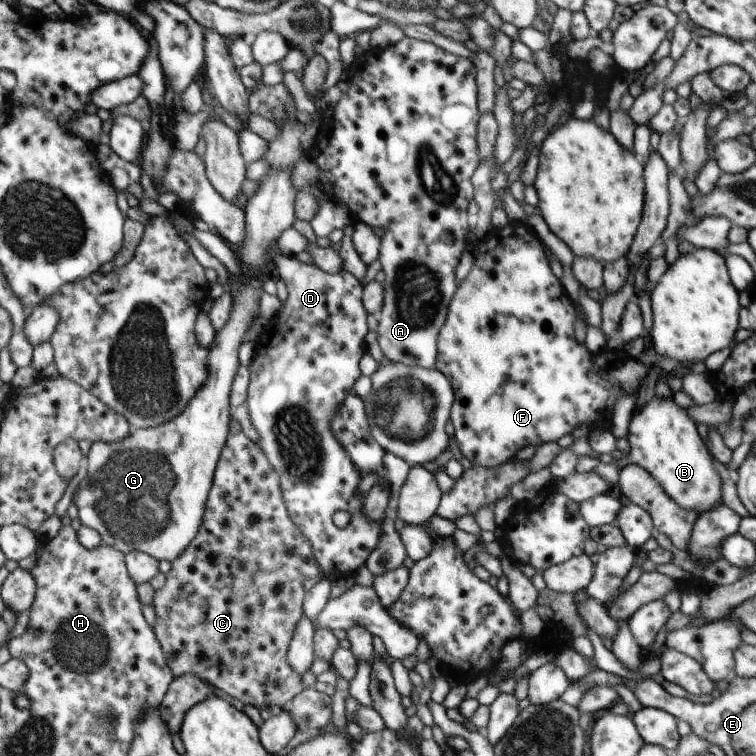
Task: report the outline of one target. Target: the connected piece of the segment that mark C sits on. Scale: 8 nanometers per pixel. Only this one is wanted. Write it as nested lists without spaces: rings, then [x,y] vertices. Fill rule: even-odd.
[[[232,419],[229,425],[227,442],[221,451],[219,462],[215,469],[213,484],[207,497],[202,525],[199,527],[196,537],[183,551],[183,554],[180,554],[180,557],[172,562],[172,568],[166,574],[164,586],[155,590],[153,602],[151,603],[154,611],[156,611],[156,623],[153,630],[158,643],[161,645],[164,657],[167,659],[168,667],[173,673],[173,677],[192,674],[208,685],[222,690],[222,692],[225,692],[232,698],[239,700],[245,706],[254,706],[258,709],[264,706],[278,706],[285,709],[291,703],[292,698],[295,698],[305,690],[301,675],[297,674],[288,663],[287,653],[296,624],[303,616],[305,595],[322,578],[324,577],[317,561],[314,559],[311,543],[290,519],[282,495],[279,475],[270,465],[266,454],[255,442],[252,442],[245,436],[240,424]]]

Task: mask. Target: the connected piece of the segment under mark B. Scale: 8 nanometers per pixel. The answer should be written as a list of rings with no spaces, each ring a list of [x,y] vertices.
[[[655,394],[641,409],[635,409],[626,440],[631,450],[627,456],[620,455],[619,460],[616,457],[620,469],[630,463],[644,468],[676,504],[696,510],[698,514],[722,504],[722,482],[712,468],[714,459],[698,434],[697,424],[672,397],[656,397]]]

